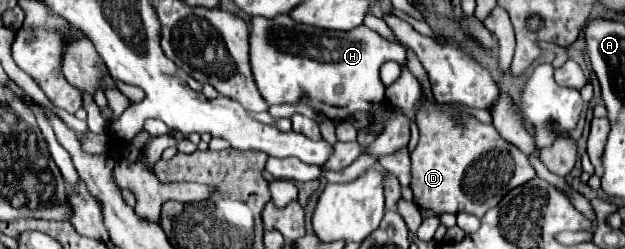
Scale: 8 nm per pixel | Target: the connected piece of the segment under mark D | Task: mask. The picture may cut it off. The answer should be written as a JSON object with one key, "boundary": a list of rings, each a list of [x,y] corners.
{"boundary":[[[423,90],[421,97],[423,102],[416,114],[420,142],[410,154],[410,188],[418,206],[430,208],[436,214],[470,212],[482,218],[510,190],[536,178],[528,156],[510,146],[492,124],[482,124],[478,118],[448,104],[432,103]]]}

